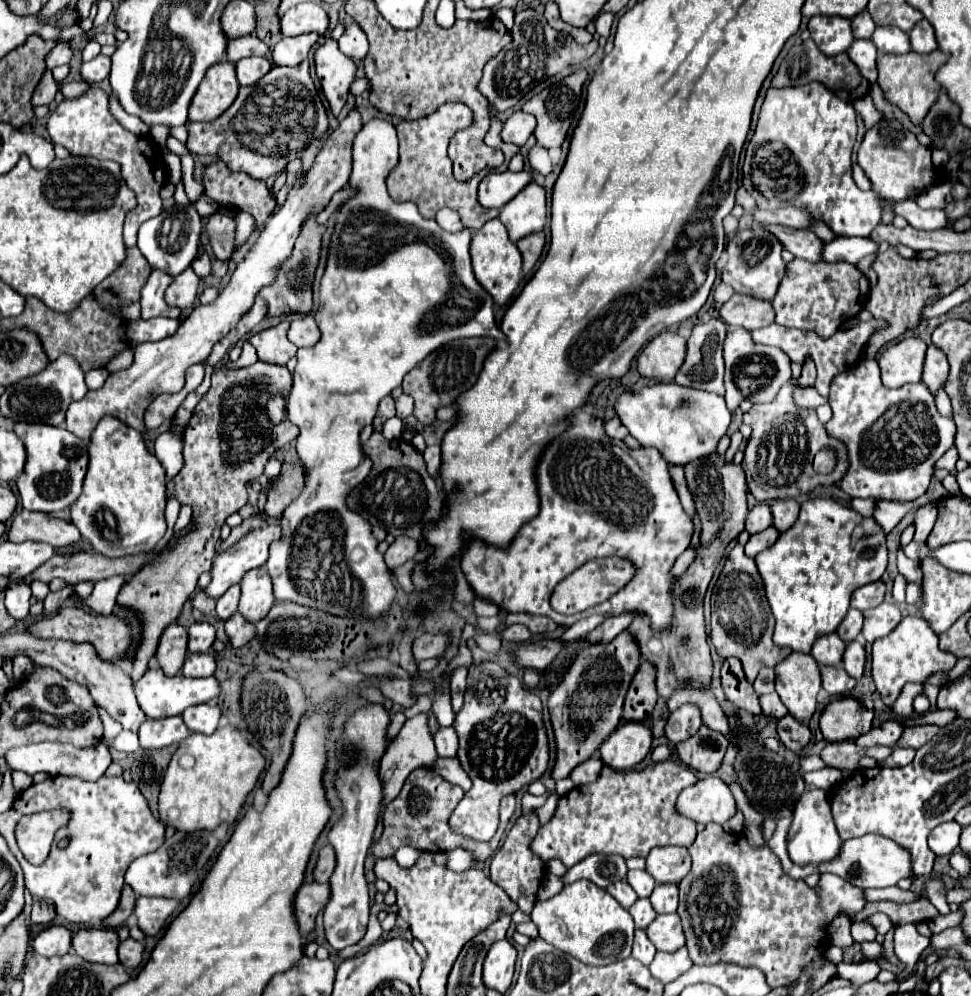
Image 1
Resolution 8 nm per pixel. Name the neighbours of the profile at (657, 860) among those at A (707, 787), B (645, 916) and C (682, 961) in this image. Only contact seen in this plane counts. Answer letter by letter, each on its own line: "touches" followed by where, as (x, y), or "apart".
A: apart
B: apart
C: apart

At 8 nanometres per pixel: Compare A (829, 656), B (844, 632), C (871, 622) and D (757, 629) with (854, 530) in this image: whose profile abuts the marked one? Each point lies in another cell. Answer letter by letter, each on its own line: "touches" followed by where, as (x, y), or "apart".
A: touches (819, 638)
B: touches (842, 619)
C: apart
D: touches (770, 608)

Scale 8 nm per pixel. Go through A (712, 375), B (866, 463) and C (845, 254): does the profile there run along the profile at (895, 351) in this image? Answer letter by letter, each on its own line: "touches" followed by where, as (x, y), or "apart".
A: apart
B: touches (890, 387)
C: apart

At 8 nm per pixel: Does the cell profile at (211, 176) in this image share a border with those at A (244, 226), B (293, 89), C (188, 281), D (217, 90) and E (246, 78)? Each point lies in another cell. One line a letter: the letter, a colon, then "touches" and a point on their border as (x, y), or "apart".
A: touches (250, 214)
B: touches (239, 171)
C: apart
D: apart
E: apart

